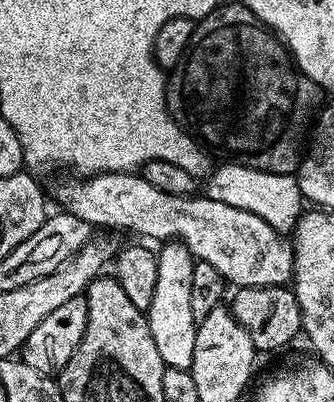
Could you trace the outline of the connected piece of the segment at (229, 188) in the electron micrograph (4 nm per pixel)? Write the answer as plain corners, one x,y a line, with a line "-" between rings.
238,161
225,163
217,168
209,179
206,196
228,203
229,206
251,211
265,219
275,230
289,233
294,230
302,214
303,196
298,178
292,174
261,172
259,169
242,165

